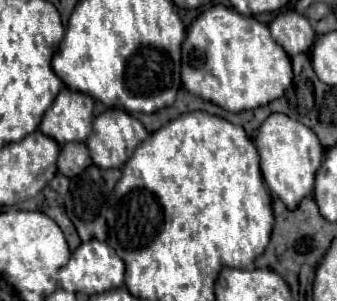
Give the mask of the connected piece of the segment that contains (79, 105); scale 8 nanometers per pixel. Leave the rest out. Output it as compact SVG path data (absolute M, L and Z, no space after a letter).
M63 87L53 105L45 111L39 129L51 135L59 145L69 141L85 141L93 123L93 99L87 93Z

